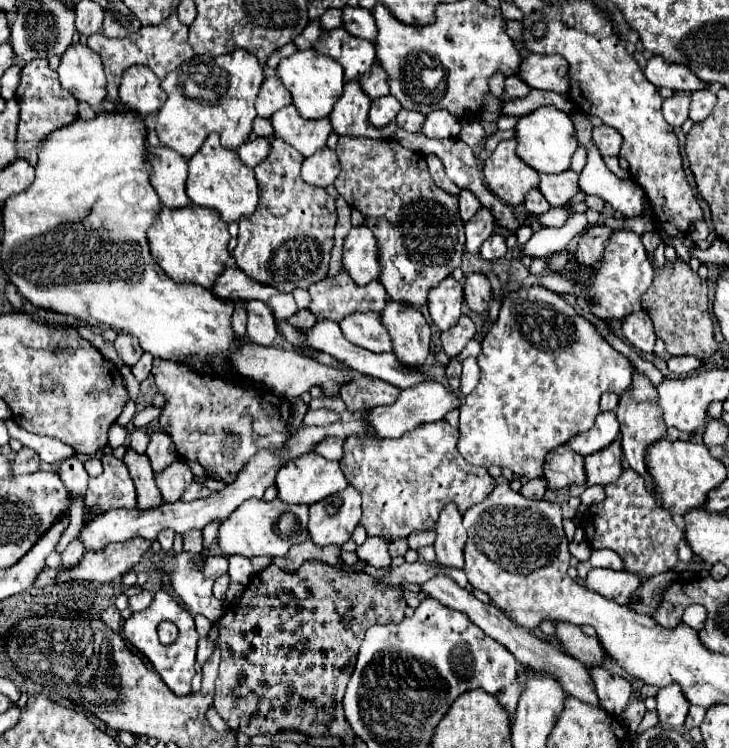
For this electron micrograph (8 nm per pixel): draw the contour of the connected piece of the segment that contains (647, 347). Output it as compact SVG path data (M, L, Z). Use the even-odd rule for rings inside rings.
M645 311L631 313L623 319L623 335L633 347L637 347L645 353L653 353L657 337L653 331L653 323Z

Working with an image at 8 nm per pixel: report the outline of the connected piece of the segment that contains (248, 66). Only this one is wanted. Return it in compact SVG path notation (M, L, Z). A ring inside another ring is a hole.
M235 49L233 53L219 57L201 55L189 59L187 63L171 71L171 75L167 75L161 83L167 93L167 101L159 109L159 119L155 127L161 143L189 159L199 151L207 135L217 131L225 149L237 149L249 139L253 131L253 119L257 117L255 97L263 79L265 71L257 63L255 55L243 49ZM187 91L193 91L193 95L189 97Z

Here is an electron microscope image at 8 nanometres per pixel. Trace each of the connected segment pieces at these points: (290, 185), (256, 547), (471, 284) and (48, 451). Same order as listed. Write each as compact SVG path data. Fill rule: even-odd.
M271 139L271 151L263 163L255 167L255 177L259 183L259 205L253 215L239 219L239 243L233 251L237 259L237 267L245 271L249 277L273 285L279 291L291 293L295 287L307 289L311 283L317 283L327 277L331 247L333 247L333 229L337 223L335 199L327 195L325 189L311 187L301 179L301 163L303 155L295 151L295 147L283 143L281 139Z
M247 499L247 503L243 503L243 507L237 507L235 513L231 513L219 527L219 535L217 535L217 543L219 549L225 557L229 555L245 555L245 557L255 557L255 555L267 555L267 557L283 557L287 555L289 547L295 543L301 543L307 539L307 505L289 505L283 503L281 499L273 499L273 501L265 501L265 499ZM283 513L293 513L297 517L299 523L299 531L305 533L305 537L289 537L289 539L281 539L279 535L275 535L275 523Z
M469 273L465 277L465 301L471 311L483 313L491 303L491 283L483 273Z
M7 419L5 423L10 437L21 441L25 447L31 447L35 453L39 453L41 461L45 461L45 463L65 461L71 455L75 455L75 451L71 451L71 447L67 447L65 443L61 443L57 439L29 433L29 431L19 427L13 419Z

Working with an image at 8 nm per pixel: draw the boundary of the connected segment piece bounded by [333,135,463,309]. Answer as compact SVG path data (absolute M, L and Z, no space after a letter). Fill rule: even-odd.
M345 135L337 141L337 157L341 163L341 173L333 185L353 209L359 209L367 217L365 227L369 227L377 237L381 251L381 283L387 289L387 295L393 301L403 301L421 309L421 305L427 303L427 291L461 265L463 221L459 217L457 197L441 191L431 181L425 157L405 149L397 139L347 139Z

